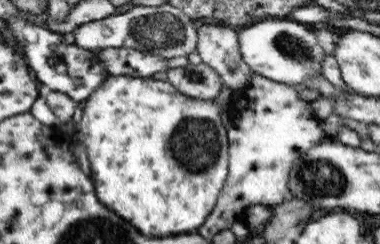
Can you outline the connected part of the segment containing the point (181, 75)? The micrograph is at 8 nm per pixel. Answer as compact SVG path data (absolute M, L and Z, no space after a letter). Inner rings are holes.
M204 63L167 70L167 81L180 93L200 100L212 100L220 93L224 83L219 76L214 68Z

